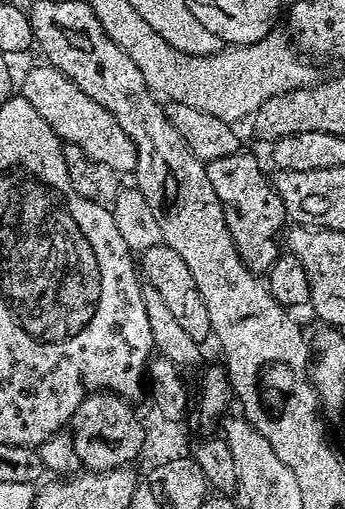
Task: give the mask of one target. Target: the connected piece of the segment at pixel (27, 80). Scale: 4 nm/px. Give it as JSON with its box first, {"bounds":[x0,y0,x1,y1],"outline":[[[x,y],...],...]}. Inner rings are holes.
{"bounds":[21,66,135,173],"outline":[[[50,66],[42,67],[33,69],[23,80],[21,95],[29,102],[29,106],[33,106],[33,110],[37,110],[37,114],[41,114],[45,122],[49,122],[60,140],[81,146],[81,150],[85,150],[89,158],[105,162],[105,166],[109,166],[114,172],[134,173],[135,147],[129,134],[125,134],[125,130],[117,126],[117,118],[113,118],[113,114],[109,114],[105,106],[97,106],[97,102],[93,102],[93,98],[82,92],[65,73]]]}

